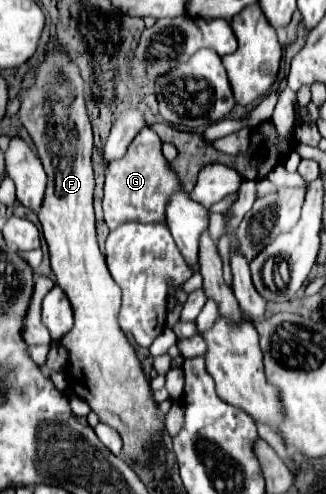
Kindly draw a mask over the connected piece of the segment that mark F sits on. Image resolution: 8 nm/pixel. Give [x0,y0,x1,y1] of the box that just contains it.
[16,40,164,460]

